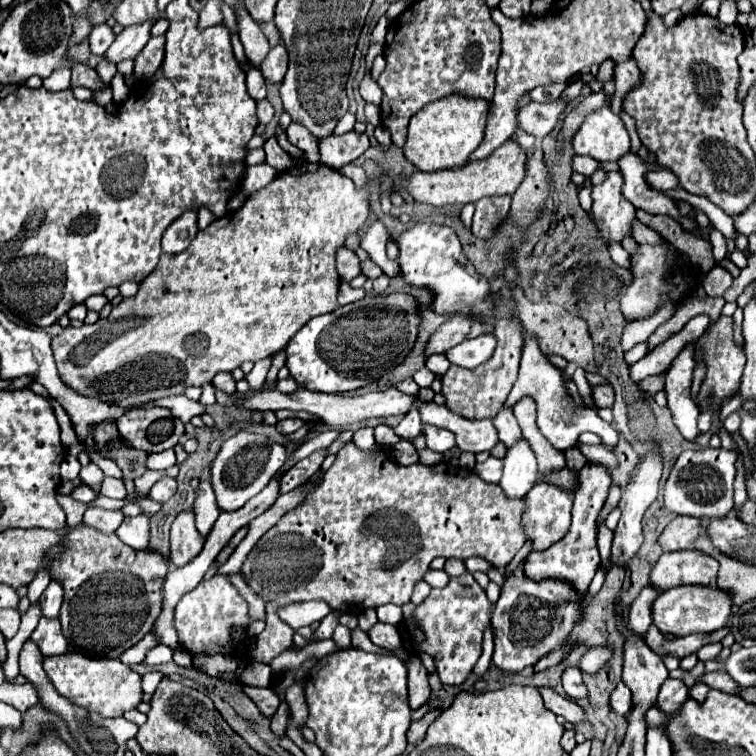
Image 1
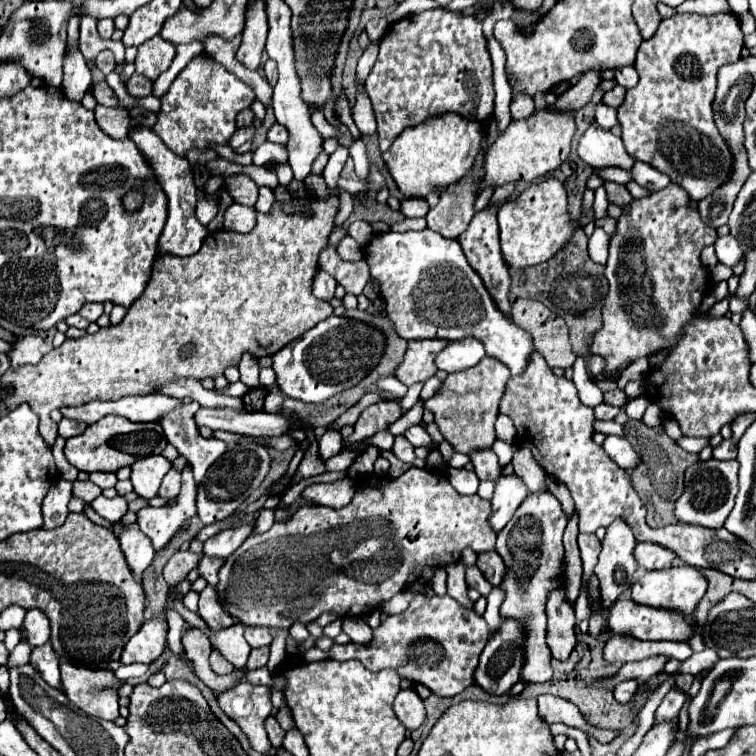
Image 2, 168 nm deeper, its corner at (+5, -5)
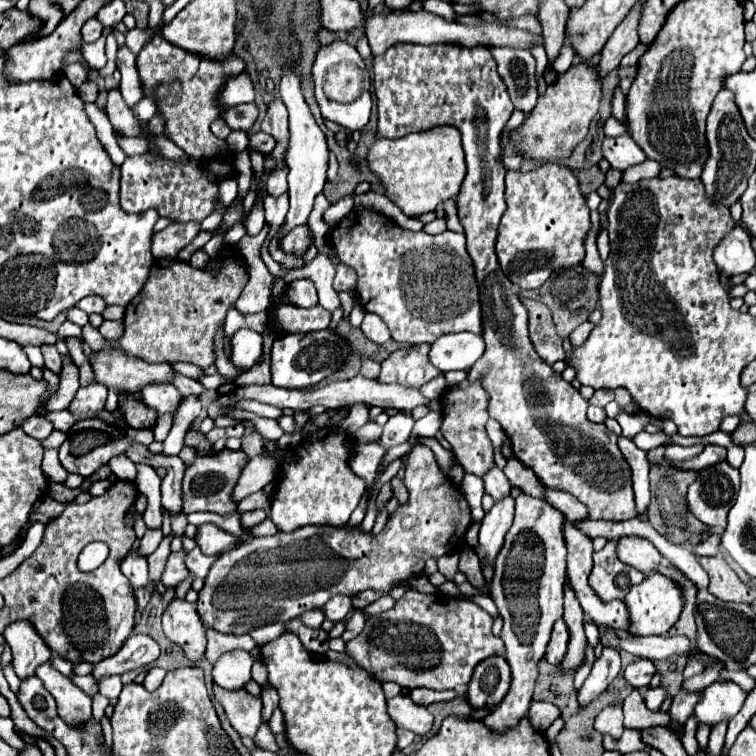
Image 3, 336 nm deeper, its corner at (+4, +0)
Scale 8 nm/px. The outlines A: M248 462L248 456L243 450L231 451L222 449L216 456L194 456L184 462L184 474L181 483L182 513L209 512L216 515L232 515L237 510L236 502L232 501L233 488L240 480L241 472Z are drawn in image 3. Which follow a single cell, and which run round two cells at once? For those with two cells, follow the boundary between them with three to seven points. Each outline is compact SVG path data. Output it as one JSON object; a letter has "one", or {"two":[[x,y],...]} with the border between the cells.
{"A":"one"}

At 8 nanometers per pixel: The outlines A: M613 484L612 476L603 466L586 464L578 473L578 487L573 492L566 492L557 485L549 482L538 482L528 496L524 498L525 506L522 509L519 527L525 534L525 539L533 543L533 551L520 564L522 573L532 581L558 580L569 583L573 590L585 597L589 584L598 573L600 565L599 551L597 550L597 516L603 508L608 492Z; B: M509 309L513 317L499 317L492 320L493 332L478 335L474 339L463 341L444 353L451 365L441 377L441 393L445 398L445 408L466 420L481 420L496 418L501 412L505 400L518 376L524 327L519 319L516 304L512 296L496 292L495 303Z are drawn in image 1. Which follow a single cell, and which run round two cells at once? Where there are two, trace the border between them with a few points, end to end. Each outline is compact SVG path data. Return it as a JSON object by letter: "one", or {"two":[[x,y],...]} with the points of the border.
{"A":{"two":[[573,492],[571,521],[568,531],[547,548],[533,551]]},"B":{"two":[[492,333],[496,345],[488,359],[475,368],[464,368],[451,364]]}}

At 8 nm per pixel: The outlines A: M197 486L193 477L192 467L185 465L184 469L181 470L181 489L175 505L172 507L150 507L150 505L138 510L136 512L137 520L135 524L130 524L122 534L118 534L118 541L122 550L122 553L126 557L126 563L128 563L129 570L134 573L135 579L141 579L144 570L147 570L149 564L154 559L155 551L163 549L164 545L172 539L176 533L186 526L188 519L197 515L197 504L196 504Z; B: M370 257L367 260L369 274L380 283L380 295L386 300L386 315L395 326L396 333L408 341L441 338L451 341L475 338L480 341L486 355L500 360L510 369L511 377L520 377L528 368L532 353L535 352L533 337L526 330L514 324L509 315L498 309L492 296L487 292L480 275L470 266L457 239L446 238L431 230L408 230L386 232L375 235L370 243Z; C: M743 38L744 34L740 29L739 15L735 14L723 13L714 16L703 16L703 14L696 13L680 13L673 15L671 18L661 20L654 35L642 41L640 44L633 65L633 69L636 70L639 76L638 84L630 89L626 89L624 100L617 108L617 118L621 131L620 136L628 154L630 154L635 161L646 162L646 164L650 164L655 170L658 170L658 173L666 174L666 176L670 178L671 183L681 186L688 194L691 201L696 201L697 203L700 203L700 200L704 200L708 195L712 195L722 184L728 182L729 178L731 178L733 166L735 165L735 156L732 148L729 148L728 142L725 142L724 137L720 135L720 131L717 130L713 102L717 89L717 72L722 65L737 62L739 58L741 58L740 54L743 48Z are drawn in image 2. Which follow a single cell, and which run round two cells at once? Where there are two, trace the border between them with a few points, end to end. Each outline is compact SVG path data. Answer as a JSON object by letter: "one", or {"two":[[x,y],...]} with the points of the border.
{"A":{"two":[[135,523],[151,542],[151,546],[155,550]]},"B":"one","C":"one"}

